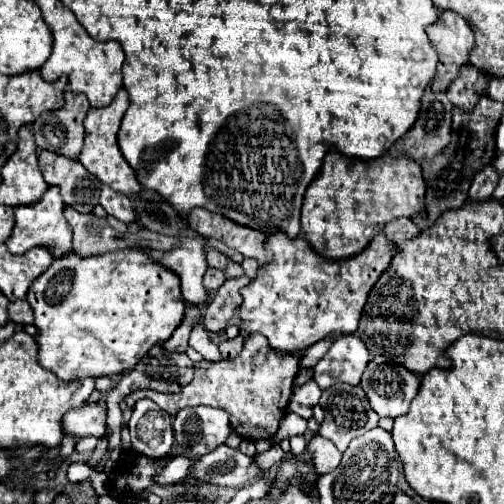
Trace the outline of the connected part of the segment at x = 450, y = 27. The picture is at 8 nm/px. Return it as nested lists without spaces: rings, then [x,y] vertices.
[[[440,11],[438,15],[438,21],[434,25],[428,27],[428,37],[434,45],[434,49],[438,51],[440,55],[440,61],[438,61],[438,73],[432,81],[432,91],[446,91],[452,83],[452,79],[456,79],[458,71],[462,65],[468,65],[470,59],[470,51],[474,47],[474,35],[472,35],[472,27],[462,19],[462,15],[454,13],[454,11]]]

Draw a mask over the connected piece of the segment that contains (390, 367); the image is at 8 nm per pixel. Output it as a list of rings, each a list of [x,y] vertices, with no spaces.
[[[376,355],[368,363],[360,385],[380,417],[396,419],[410,411],[410,403],[420,389],[420,377]]]

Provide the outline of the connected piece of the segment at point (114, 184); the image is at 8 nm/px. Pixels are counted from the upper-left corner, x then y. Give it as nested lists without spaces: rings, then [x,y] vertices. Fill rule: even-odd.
[[[120,89],[120,93],[116,95],[116,99],[104,107],[104,109],[90,109],[86,119],[84,119],[84,129],[86,129],[86,137],[84,137],[84,149],[78,155],[78,161],[96,177],[100,179],[104,185],[112,187],[114,191],[122,193],[122,195],[138,195],[140,193],[140,183],[136,181],[136,175],[132,171],[132,167],[128,167],[128,163],[124,161],[120,149],[118,149],[118,141],[116,141],[116,133],[120,129],[120,119],[124,117],[126,109],[128,109],[128,93],[124,89]]]

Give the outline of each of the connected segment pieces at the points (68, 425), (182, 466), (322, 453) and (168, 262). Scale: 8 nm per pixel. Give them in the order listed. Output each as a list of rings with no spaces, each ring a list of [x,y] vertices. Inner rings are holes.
[[[86,403],[78,409],[72,409],[64,415],[62,421],[64,435],[84,439],[88,435],[102,437],[108,433],[108,423],[106,423],[106,405],[102,403]]]
[[[174,457],[172,461],[168,461],[162,467],[160,475],[156,475],[156,485],[172,485],[172,483],[182,481],[188,475],[190,465],[192,465],[190,459],[186,459],[186,457]]]
[[[314,435],[310,439],[308,453],[312,457],[312,463],[314,463],[318,475],[334,471],[342,459],[342,453],[336,451],[336,445],[330,439],[324,439],[322,435]]]
[[[182,237],[178,245],[164,253],[160,263],[180,277],[182,297],[190,305],[206,303],[206,289],[202,287],[202,277],[208,268],[203,241]]]

